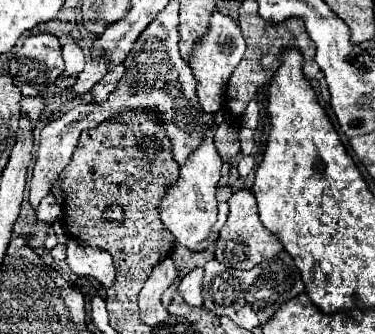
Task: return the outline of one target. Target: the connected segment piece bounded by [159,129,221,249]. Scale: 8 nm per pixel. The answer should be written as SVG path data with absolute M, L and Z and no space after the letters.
M215 129L205 131L205 143L193 155L189 155L189 161L185 163L185 167L181 167L179 181L175 183L175 187L165 195L165 199L159 205L161 221L175 235L177 243L187 249L193 249L193 247L205 243L217 221L215 193L217 193L217 183L219 183L219 173L221 173L221 159L213 145L213 133L215 133Z

